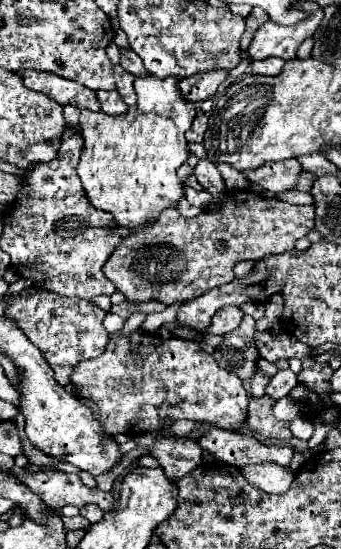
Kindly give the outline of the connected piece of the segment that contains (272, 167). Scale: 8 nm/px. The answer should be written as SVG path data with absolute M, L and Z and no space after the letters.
M288 159L278 163L272 161L268 165L262 165L260 169L248 169L248 173L244 175L250 183L256 183L266 191L280 193L280 191L288 191L296 187L300 171L302 171L300 163L296 159Z

